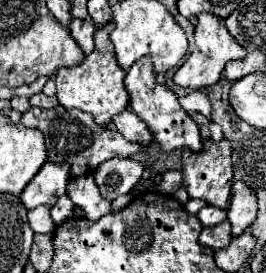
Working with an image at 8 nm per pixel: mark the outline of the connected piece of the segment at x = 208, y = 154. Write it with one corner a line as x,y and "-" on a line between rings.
204,140
204,146
198,154
188,152
186,148
182,150
182,186
186,188
190,198
200,198
210,206
228,208
228,200
230,200
230,188
232,188
232,162
230,162
230,144
228,140
222,142
212,142
212,140

